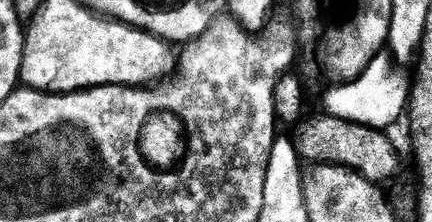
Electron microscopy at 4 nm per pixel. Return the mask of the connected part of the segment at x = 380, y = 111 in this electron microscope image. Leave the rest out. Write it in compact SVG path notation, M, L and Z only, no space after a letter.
M386 52L377 54L359 77L341 83L340 88L329 92L325 111L344 121L354 121L370 128L387 129L398 122L403 110L405 113L410 98L410 82L406 78L394 76L393 57Z

